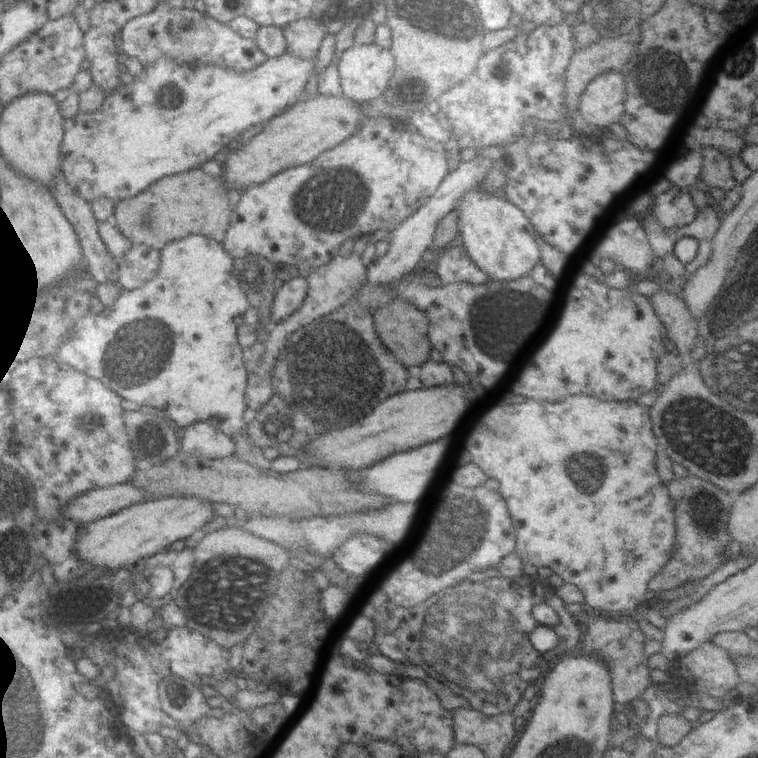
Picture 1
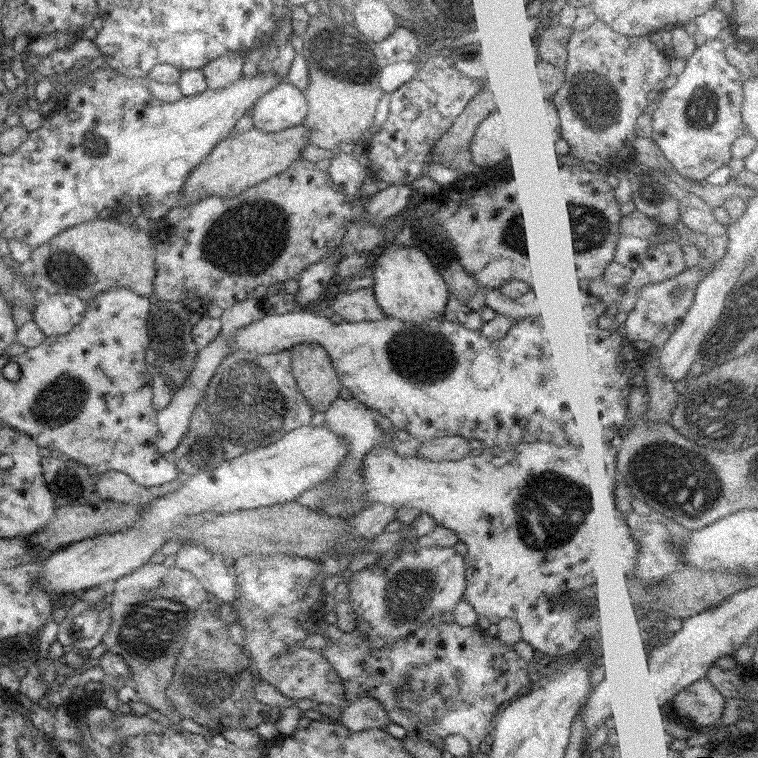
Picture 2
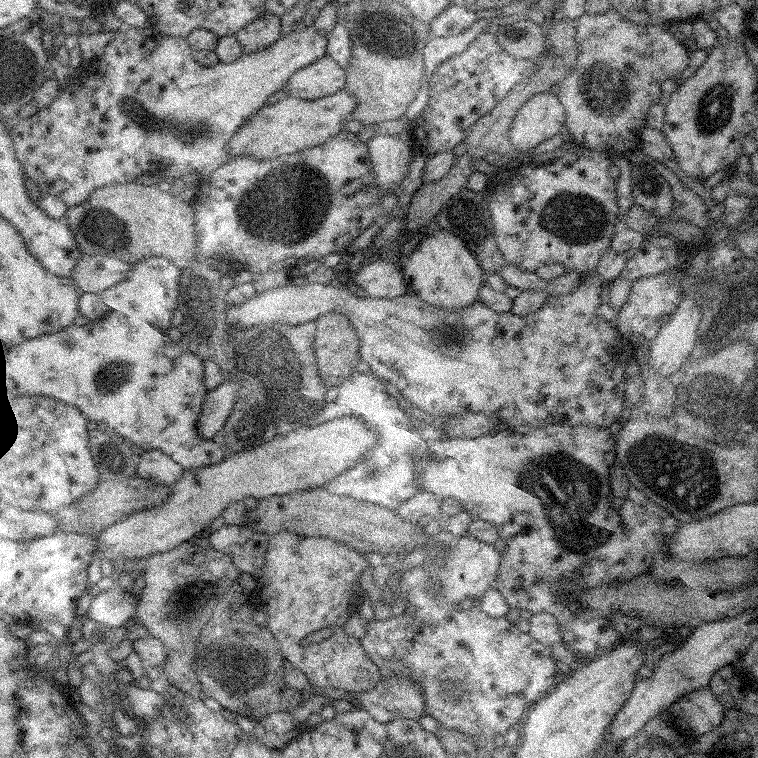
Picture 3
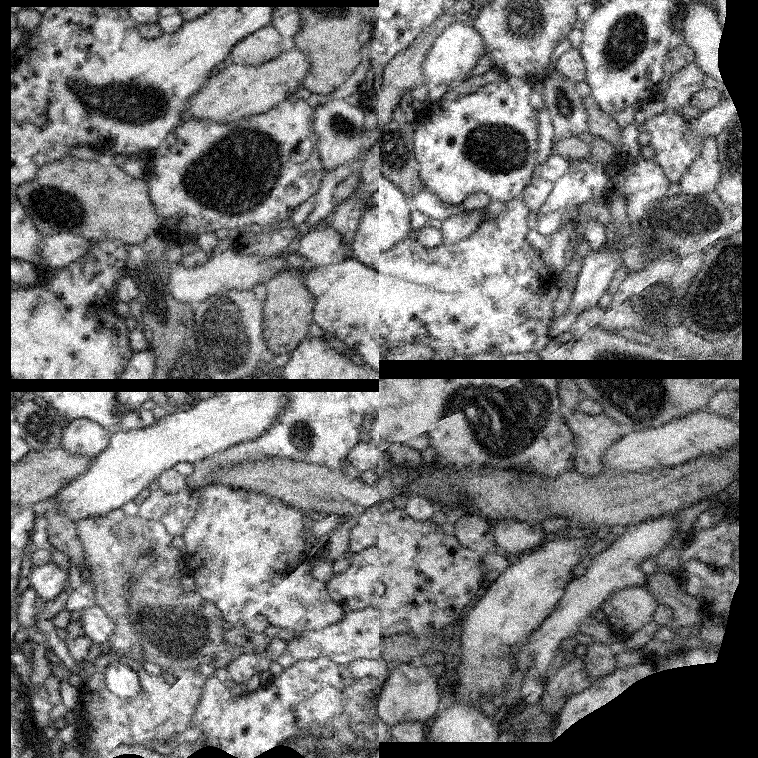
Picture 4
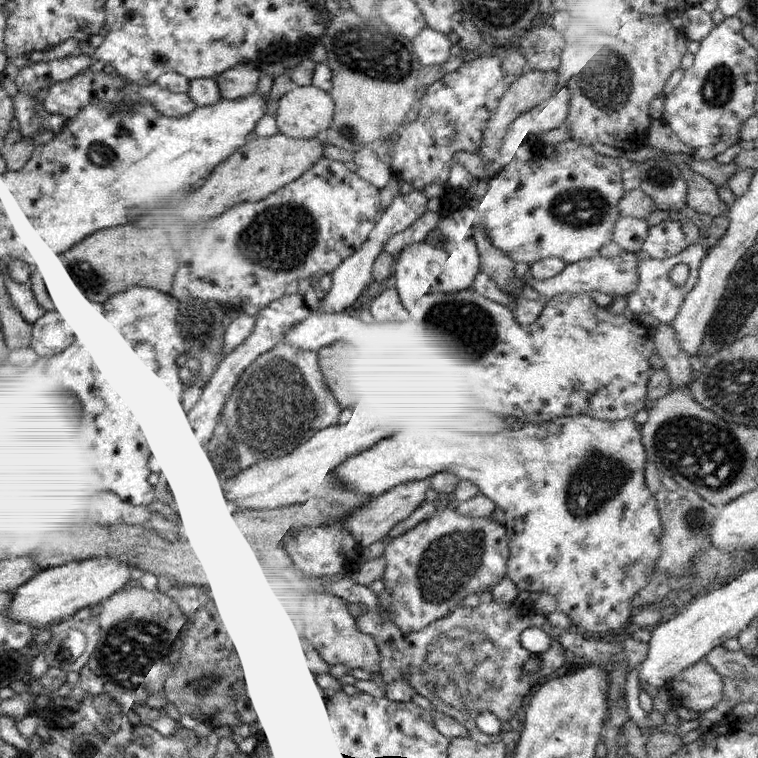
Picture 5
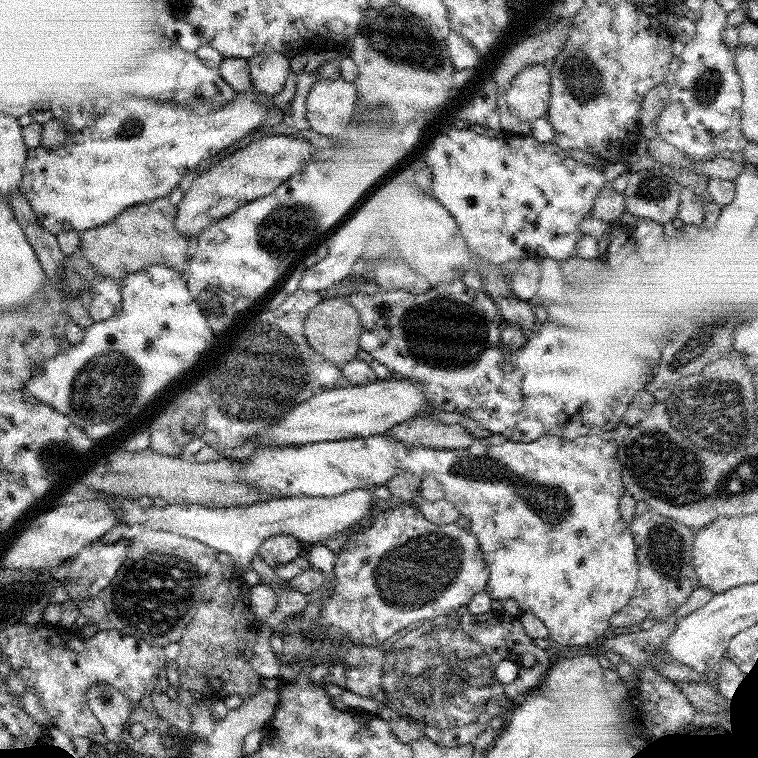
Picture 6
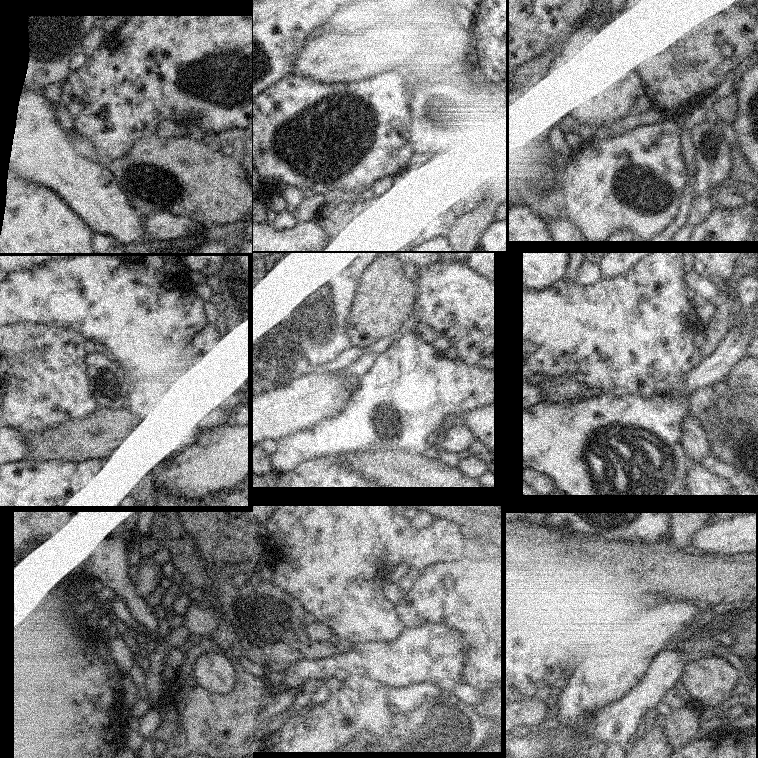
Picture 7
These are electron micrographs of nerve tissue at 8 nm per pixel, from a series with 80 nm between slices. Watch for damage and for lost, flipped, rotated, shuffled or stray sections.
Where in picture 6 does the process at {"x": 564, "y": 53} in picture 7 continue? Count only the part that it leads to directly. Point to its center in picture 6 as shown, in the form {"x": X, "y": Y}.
{"x": 529, "y": 97}

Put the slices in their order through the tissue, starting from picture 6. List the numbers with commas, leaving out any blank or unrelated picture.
6, 1, 5, 2, 3, 4, 7

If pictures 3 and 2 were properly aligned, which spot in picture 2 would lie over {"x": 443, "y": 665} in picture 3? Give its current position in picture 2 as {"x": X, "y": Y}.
{"x": 412, "y": 673}

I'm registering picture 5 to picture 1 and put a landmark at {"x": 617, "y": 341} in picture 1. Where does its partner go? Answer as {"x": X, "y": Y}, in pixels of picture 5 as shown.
{"x": 612, "y": 367}

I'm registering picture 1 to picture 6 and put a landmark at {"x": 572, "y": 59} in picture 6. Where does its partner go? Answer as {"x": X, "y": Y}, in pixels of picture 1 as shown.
{"x": 651, "y": 62}

